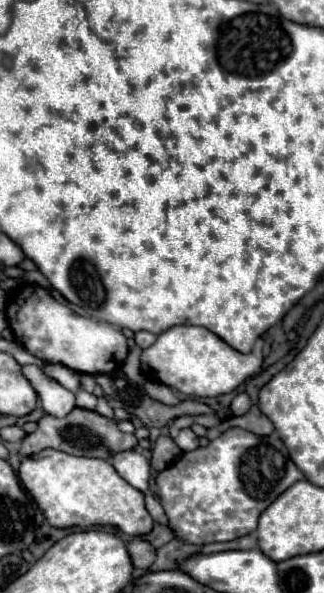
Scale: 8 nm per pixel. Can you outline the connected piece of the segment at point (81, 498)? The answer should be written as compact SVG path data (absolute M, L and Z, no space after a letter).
M46 449L36 457L24 457L18 477L52 527L110 525L130 537L146 535L154 527L154 519L144 505L144 495L130 483L122 481L116 469L104 459L76 457Z

